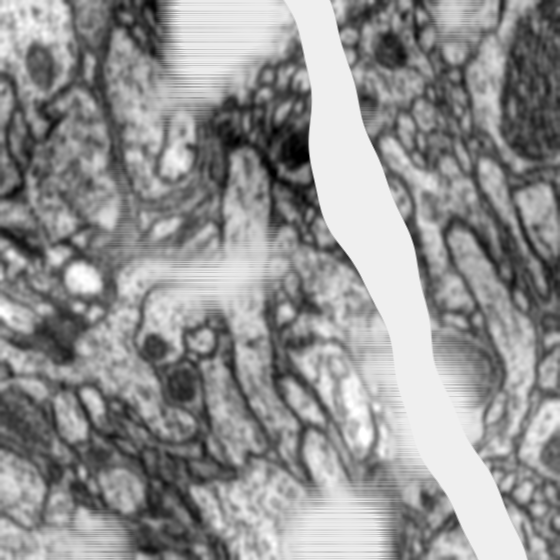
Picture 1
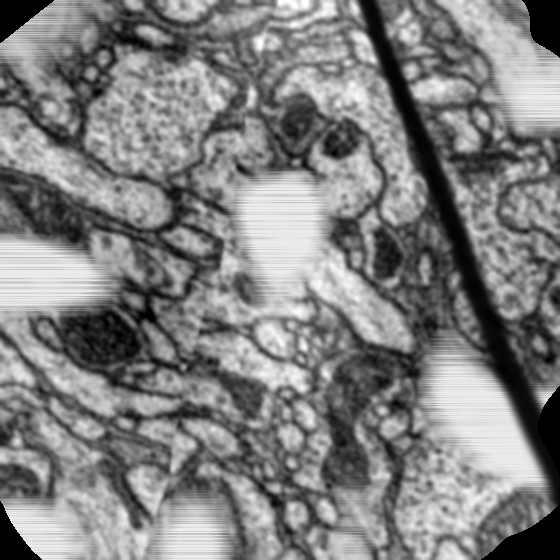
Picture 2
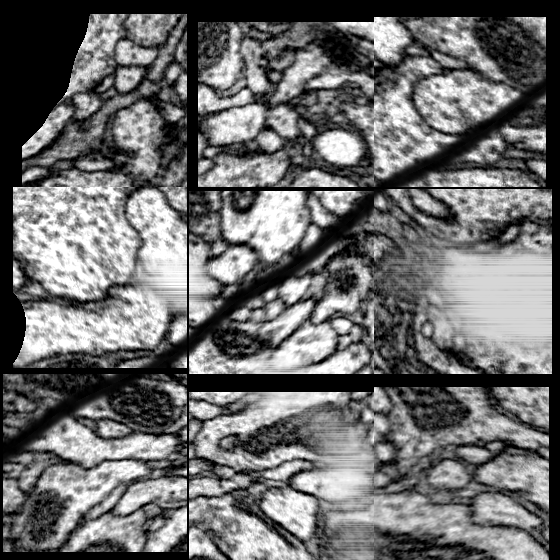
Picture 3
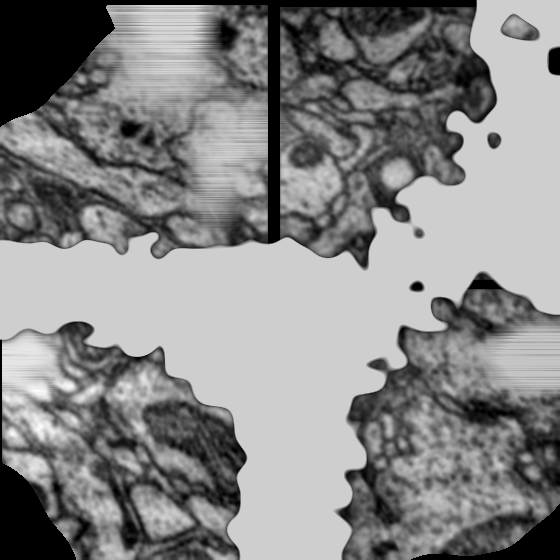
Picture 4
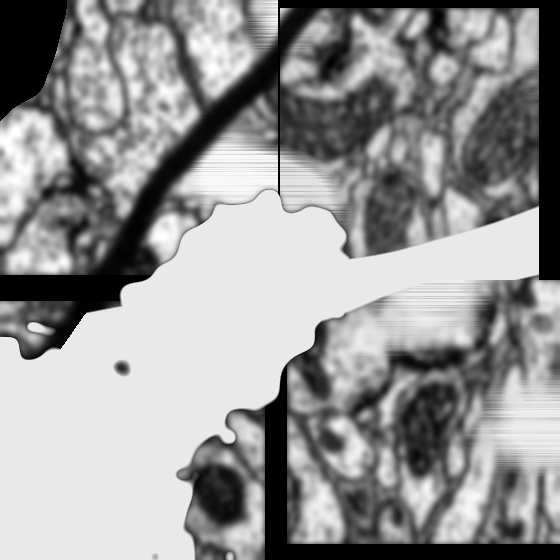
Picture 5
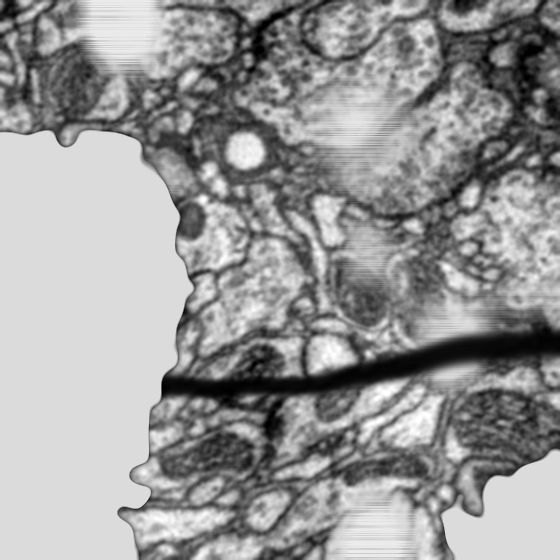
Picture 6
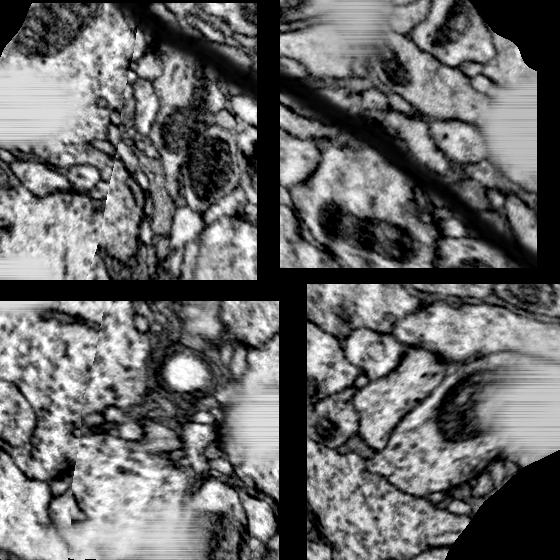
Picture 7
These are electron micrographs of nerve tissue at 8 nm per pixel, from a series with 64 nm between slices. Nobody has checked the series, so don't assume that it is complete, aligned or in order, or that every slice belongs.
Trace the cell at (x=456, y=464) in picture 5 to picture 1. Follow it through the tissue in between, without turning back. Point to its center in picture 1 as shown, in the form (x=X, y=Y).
(x=496, y=412)

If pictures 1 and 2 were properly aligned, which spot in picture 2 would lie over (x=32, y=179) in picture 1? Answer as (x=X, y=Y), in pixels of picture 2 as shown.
(x=500, y=223)

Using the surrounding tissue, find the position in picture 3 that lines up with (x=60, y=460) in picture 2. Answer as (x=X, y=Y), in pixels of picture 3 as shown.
(x=206, y=525)

